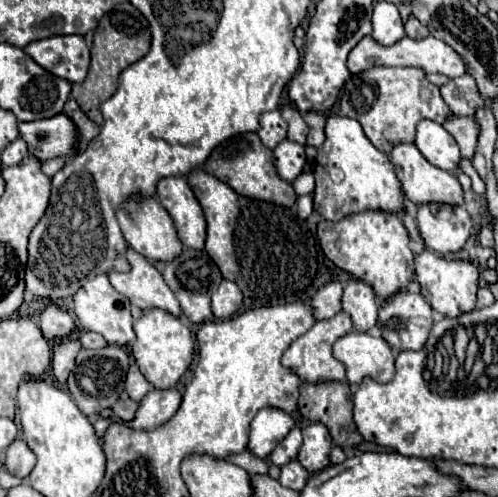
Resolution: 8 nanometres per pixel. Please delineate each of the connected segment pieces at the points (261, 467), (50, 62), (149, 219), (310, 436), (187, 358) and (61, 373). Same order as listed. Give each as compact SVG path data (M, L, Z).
M249 450L241 452L241 454L235 454L235 456L229 456L227 458L229 462L245 468L251 476L257 476L257 474L267 474L267 462L261 460L261 458L255 458L253 454L249 454Z
M51 36L23 48L41 68L71 84L83 82L89 70L89 46L83 36Z
M155 198L129 200L125 204L125 208L117 212L117 218L119 218L119 224L121 224L121 230L123 230L127 244L131 248L135 248L135 252L139 252L141 256L147 256L147 260L171 262L183 250L183 244L177 236L177 230L175 230L175 224L173 224L169 212Z
M309 424L303 428L303 446L297 454L297 460L309 474L321 472L331 464L329 462L331 448L333 440L329 430L323 424Z
M147 310L139 320L133 322L133 330L137 334L131 352L133 358L143 372L143 376L153 384L157 390L173 388L179 378L185 374L185 370L193 362L193 351L195 341L189 332L189 328L175 316L163 310Z
M69 336L67 340L53 344L51 368L53 368L55 380L63 388L65 388L65 380L67 380L71 368L75 368L75 356L77 356L79 350L81 350L81 344L79 344L79 340L75 336Z

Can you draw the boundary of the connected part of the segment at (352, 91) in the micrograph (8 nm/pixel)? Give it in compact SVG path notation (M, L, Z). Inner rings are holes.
M371 68L359 76L351 76L349 82L345 82L339 106L339 112L355 118L369 142L385 154L389 154L395 144L413 142L419 120L431 118L445 124L451 118L451 110L441 98L439 88L425 78L421 68Z

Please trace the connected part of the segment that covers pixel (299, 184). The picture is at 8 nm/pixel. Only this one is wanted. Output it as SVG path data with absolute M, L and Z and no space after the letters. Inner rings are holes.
M303 172L303 174L293 182L293 188L295 188L295 194L297 194L297 196L311 194L311 192L315 190L315 178L313 178L313 172Z

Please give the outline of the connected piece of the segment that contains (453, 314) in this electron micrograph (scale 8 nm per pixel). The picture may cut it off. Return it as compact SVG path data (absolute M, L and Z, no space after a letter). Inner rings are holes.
M423 250L415 256L415 274L421 284L423 298L431 304L431 308L445 318L459 318L461 314L473 312L477 304L477 282L479 270L471 262L447 262L437 256L433 250Z

